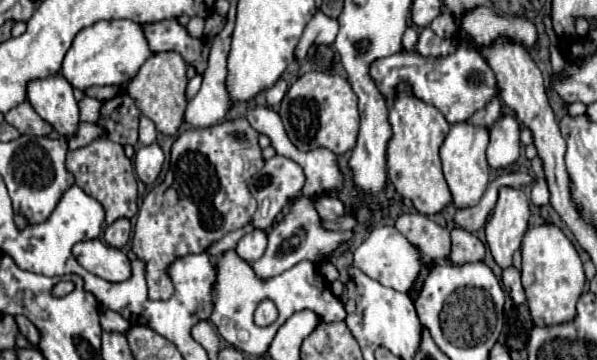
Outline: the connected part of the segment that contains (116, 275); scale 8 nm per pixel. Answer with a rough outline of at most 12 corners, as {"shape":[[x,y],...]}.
{"shape":[[101,240],[73,246],[75,260],[107,282],[125,282],[131,262]]}

